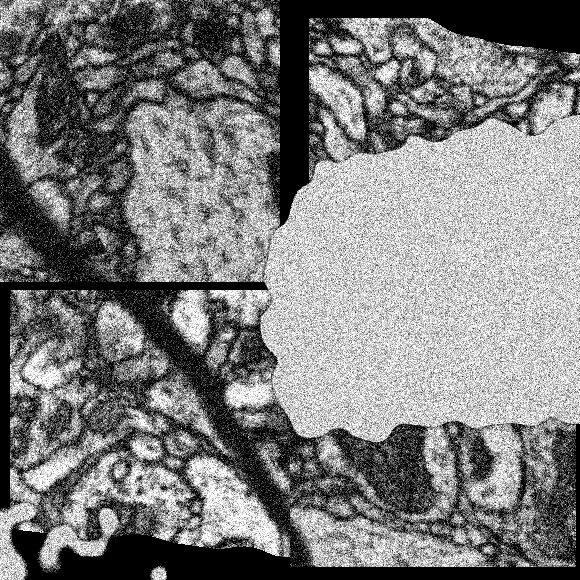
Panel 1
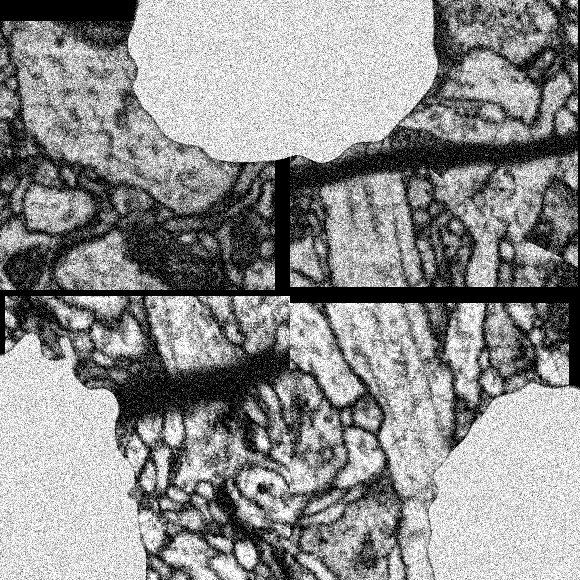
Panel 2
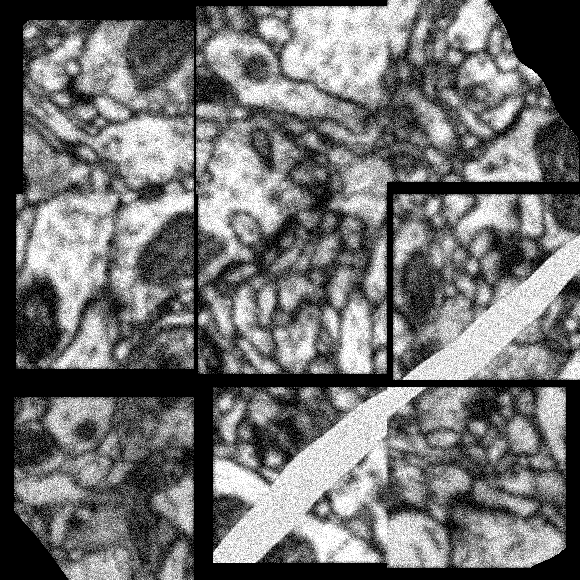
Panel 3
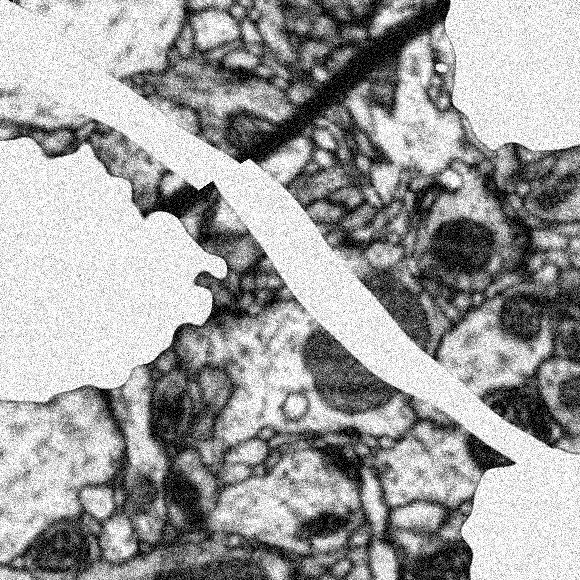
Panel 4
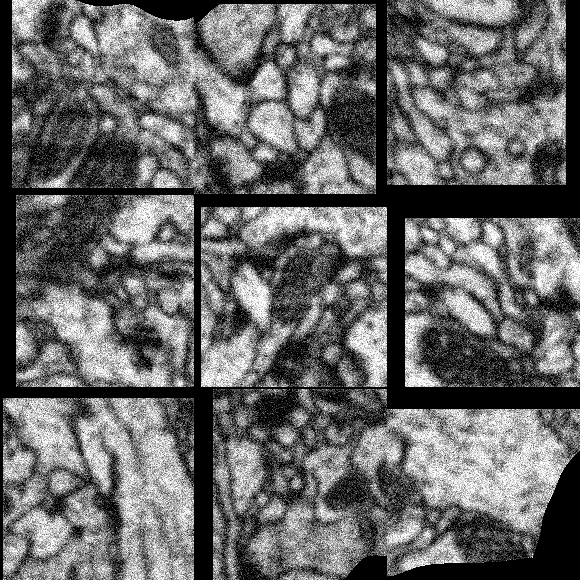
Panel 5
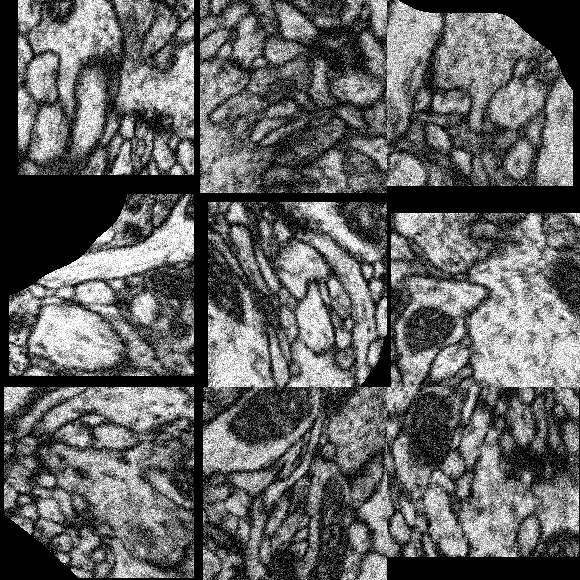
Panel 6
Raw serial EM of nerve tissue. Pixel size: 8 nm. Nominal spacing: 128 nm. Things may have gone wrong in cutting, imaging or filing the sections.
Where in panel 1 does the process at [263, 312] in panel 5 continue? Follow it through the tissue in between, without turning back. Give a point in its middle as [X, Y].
[189, 319]

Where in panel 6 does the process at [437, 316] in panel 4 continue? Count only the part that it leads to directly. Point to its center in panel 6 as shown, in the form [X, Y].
[189, 95]

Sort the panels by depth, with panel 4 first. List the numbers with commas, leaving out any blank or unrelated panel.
4, 3, 6, 5, 2, 1

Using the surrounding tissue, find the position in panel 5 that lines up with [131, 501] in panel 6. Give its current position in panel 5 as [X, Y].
[331, 546]

